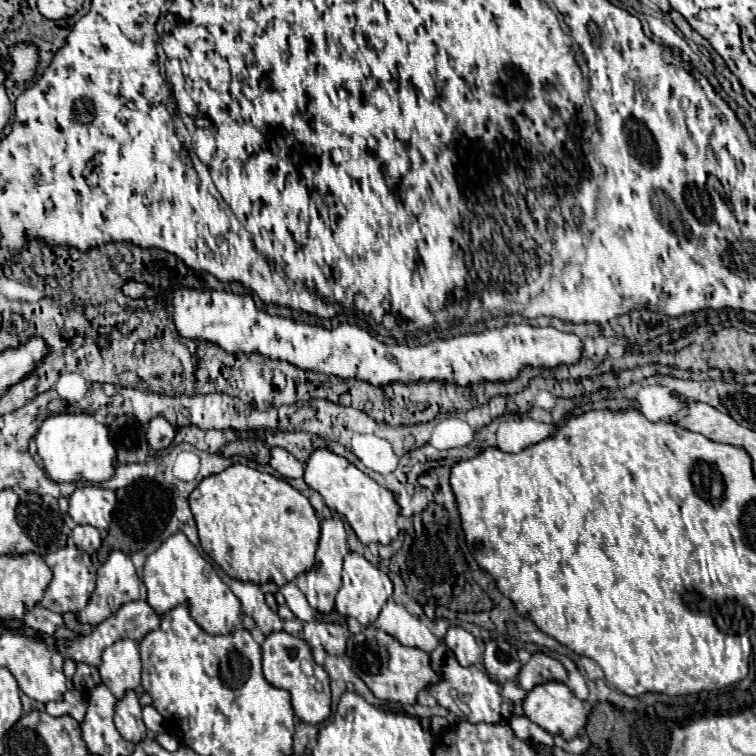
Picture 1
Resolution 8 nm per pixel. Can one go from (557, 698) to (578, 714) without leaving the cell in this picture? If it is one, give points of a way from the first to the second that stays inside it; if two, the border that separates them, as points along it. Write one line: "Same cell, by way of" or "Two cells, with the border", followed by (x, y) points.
Same cell, by way of (575, 713)

